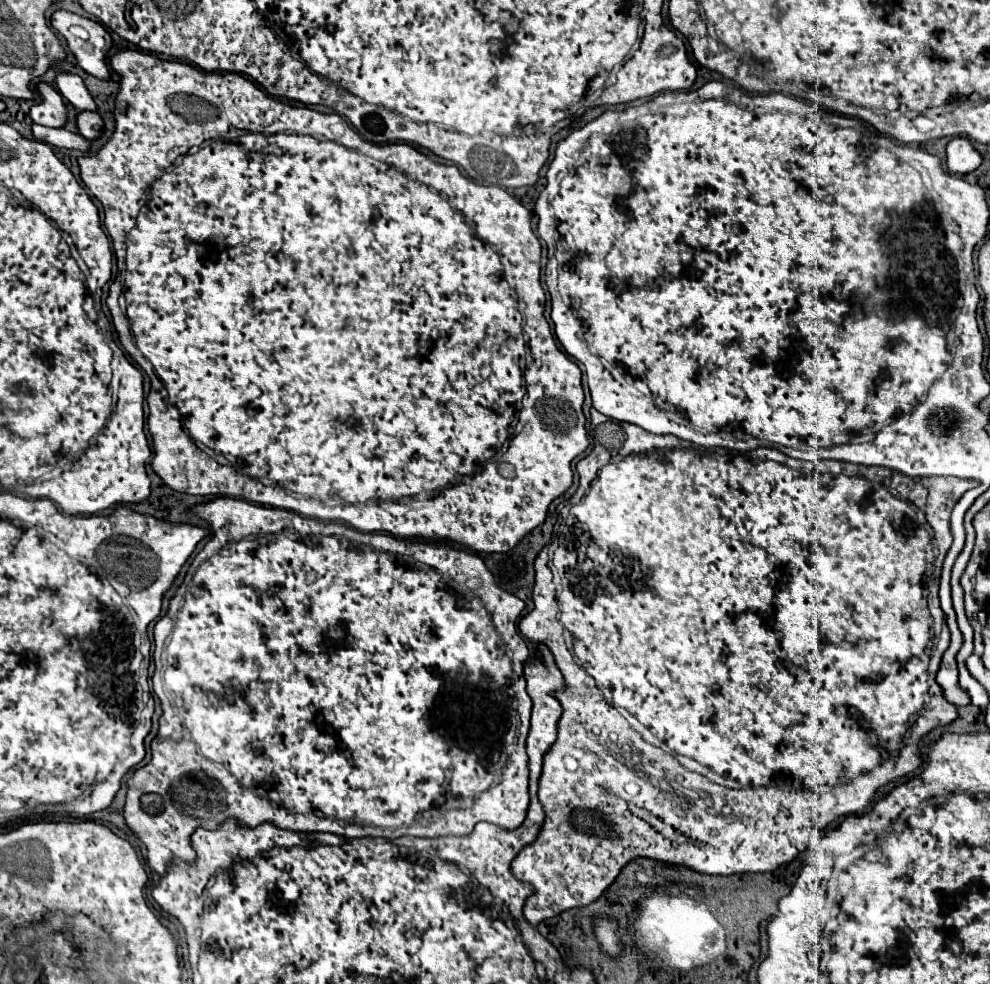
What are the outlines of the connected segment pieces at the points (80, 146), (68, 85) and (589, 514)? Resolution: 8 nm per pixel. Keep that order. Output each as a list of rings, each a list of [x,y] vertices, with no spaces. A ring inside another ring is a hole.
[[[33,124],[31,134],[35,140],[41,140],[57,148],[71,148],[71,150],[81,150],[81,152],[89,150],[89,142],[81,134],[67,132],[65,128],[47,128],[41,124]]]
[[[59,72],[55,76],[55,86],[59,94],[69,100],[77,110],[95,110],[95,102],[87,92],[83,80],[71,72]]]
[[[613,422],[613,424],[611,424],[611,426],[609,426],[609,428],[611,428],[611,430],[609,430],[609,442],[605,442],[605,444],[607,444],[607,446],[611,446],[611,448],[615,448],[615,446],[617,446],[617,448],[621,448],[621,450],[623,450],[623,452],[647,452],[647,450],[649,450],[649,452],[647,452],[647,454],[619,454],[619,456],[617,456],[617,458],[615,458],[615,460],[613,460],[613,462],[607,462],[607,460],[609,460],[609,454],[607,454],[607,452],[609,452],[609,450],[607,450],[607,448],[605,448],[605,446],[603,446],[603,444],[601,444],[601,442],[597,442],[597,440],[595,440],[595,446],[593,446],[593,448],[595,448],[595,452],[593,452],[593,450],[591,450],[591,454],[589,454],[589,456],[587,456],[587,458],[583,458],[583,459],[582,459],[582,460],[581,460],[581,462],[578,462],[578,463],[577,463],[577,465],[576,465],[576,469],[577,469],[577,472],[578,472],[578,474],[579,474],[579,487],[578,487],[578,489],[577,489],[577,491],[576,491],[576,493],[575,493],[575,494],[574,494],[574,495],[573,495],[573,496],[572,496],[572,497],[571,497],[571,498],[570,498],[570,499],[569,499],[569,502],[570,502],[570,503],[572,503],[572,504],[573,504],[573,505],[574,505],[574,504],[575,504],[575,506],[571,506],[571,510],[569,510],[569,520],[565,520],[565,528],[563,528],[563,532],[561,532],[561,534],[559,534],[559,536],[557,536],[557,540],[559,540],[559,548],[557,548],[557,550],[555,550],[555,556],[553,556],[553,564],[555,564],[555,568],[557,568],[557,570],[559,570],[559,576],[561,576],[561,584],[563,584],[563,592],[561,592],[561,596],[559,596],[559,604],[557,604],[557,592],[555,592],[555,584],[553,584],[553,576],[551,576],[551,570],[549,570],[549,566],[547,566],[547,562],[549,562],[549,558],[551,558],[551,550],[553,550],[553,546],[551,546],[551,544],[547,544],[547,546],[545,546],[545,548],[543,548],[543,550],[541,550],[541,552],[539,552],[539,556],[537,556],[537,560],[535,560],[535,586],[533,586],[533,602],[535,602],[535,610],[533,610],[533,612],[529,612],[529,614],[527,614],[527,616],[523,616],[523,618],[521,618],[521,622],[519,622],[519,628],[521,628],[521,632],[523,632],[523,634],[525,634],[525,638],[527,638],[527,640],[531,640],[531,642],[533,642],[533,644],[535,644],[535,642],[543,642],[543,644],[547,644],[547,646],[549,646],[549,650],[551,650],[551,652],[553,652],[553,656],[555,656],[555,662],[557,662],[557,666],[559,666],[559,670],[561,670],[561,674],[563,674],[563,678],[565,678],[565,690],[563,690],[563,692],[559,692],[559,694],[557,694],[557,700],[559,700],[559,702],[561,702],[561,706],[563,706],[563,714],[561,714],[561,718],[559,718],[559,722],[557,722],[557,730],[559,730],[559,736],[557,736],[557,742],[555,742],[555,744],[553,744],[553,746],[551,746],[551,748],[549,748],[549,752],[547,752],[547,754],[545,754],[545,758],[543,758],[543,774],[541,774],[541,780],[539,780],[539,802],[541,802],[541,806],[543,806],[543,810],[545,810],[545,822],[543,822],[543,826],[541,826],[541,830],[539,830],[539,834],[537,834],[537,838],[535,838],[535,840],[533,840],[533,842],[531,842],[531,844],[527,844],[527,846],[523,846],[523,848],[521,848],[521,852],[519,852],[519,854],[517,854],[517,856],[515,856],[515,858],[513,858],[513,862],[511,862],[511,874],[513,874],[513,876],[515,876],[515,878],[517,878],[517,880],[519,880],[519,882],[527,882],[527,884],[531,884],[531,886],[533,886],[533,894],[531,894],[531,896],[529,896],[529,898],[527,898],[527,900],[525,900],[525,906],[523,906],[523,916],[525,916],[525,920],[527,920],[527,922],[529,922],[529,924],[531,924],[531,926],[537,926],[537,924],[539,924],[539,922],[541,922],[541,920],[547,920],[547,918],[553,918],[553,916],[557,916],[557,914],[561,914],[561,912],[563,912],[563,910],[571,910],[571,908],[577,908],[577,906],[587,906],[587,904],[591,904],[591,902],[595,902],[595,900],[597,900],[597,898],[599,898],[599,896],[601,896],[601,894],[603,894],[603,892],[605,892],[605,890],[607,890],[607,888],[609,888],[609,886],[611,886],[611,884],[613,884],[613,882],[615,882],[615,878],[617,878],[617,874],[619,874],[619,872],[621,872],[621,868],[623,868],[623,866],[625,866],[625,864],[629,864],[629,862],[631,862],[631,860],[633,860],[633,858],[639,858],[639,856],[647,856],[647,858],[655,858],[655,860],[663,860],[663,862],[671,862],[671,864],[681,864],[681,866],[687,866],[687,868],[691,868],[691,870],[697,870],[697,872],[705,872],[705,874],[719,874],[719,876],[731,876],[731,874],[739,874],[739,872],[771,872],[771,870],[775,870],[775,868],[779,868],[779,866],[781,866],[781,864],[787,864],[787,862],[791,862],[791,860],[793,860],[793,858],[795,858],[795,856],[797,856],[797,854],[799,854],[799,852],[803,852],[803,850],[805,850],[805,848],[807,848],[807,842],[809,842],[809,836],[811,836],[811,832],[813,832],[813,828],[819,828],[819,824],[821,824],[821,826],[823,826],[823,828],[825,828],[825,826],[827,826],[827,824],[825,824],[825,822],[827,822],[827,820],[815,820],[815,804],[818,804],[818,799],[819,799],[819,802],[823,802],[823,810],[827,810],[827,818],[837,818],[837,816],[843,816],[843,814],[861,814],[861,812],[865,812],[865,810],[867,810],[867,806],[869,806],[869,802],[873,802],[873,798],[875,798],[875,794],[877,794],[877,788],[883,788],[883,786],[885,786],[885,784],[891,784],[891,782],[895,782],[895,780],[899,780],[899,778],[903,778],[903,776],[907,776],[907,772],[915,772],[915,770],[917,770],[917,768],[919,768],[919,766],[921,766],[921,758],[919,758],[919,748],[917,748],[917,742],[919,742],[919,740],[921,740],[921,738],[923,738],[923,736],[925,736],[925,734],[927,734],[927,732],[929,732],[929,730],[933,730],[933,728],[935,728],[935,726],[943,726],[943,724],[949,724],[949,722],[951,722],[951,720],[955,720],[955,718],[957,718],[957,708],[955,708],[955,706],[951,706],[951,704],[949,704],[949,702],[947,702],[947,700],[945,700],[945,698],[943,698],[943,694],[941,694],[941,686],[939,686],[939,684],[937,684],[937,682],[935,682],[935,674],[937,674],[937,668],[939,668],[939,662],[941,662],[941,656],[943,656],[943,648],[937,648],[937,646],[939,646],[939,642],[937,642],[937,640],[935,640],[935,636],[937,636],[937,634],[935,634],[935,630],[933,630],[933,618],[931,618],[931,614],[929,614],[929,604],[927,604],[927,596],[929,596],[929,592],[927,592],[927,580],[929,580],[929,576],[931,576],[931,568],[933,568],[933,560],[935,560],[935,556],[933,556],[933,550],[931,550],[931,536],[929,536],[929,530],[927,530],[927,526],[923,526],[923,522],[921,522],[921,520],[919,520],[919,518],[915,518],[915,510],[911,510],[911,506],[909,506],[909,502],[899,502],[899,498],[895,498],[895,496],[893,496],[893,494],[895,494],[895,486],[891,486],[891,482],[895,482],[895,478],[903,478],[903,474],[895,474],[895,472],[885,472],[885,470],[883,470],[883,484],[885,484],[885,486],[887,486],[887,480],[889,480],[889,486],[887,486],[887,488],[889,488],[889,490],[890,490],[890,492],[889,492],[889,490],[887,490],[887,488],[885,488],[885,486],[879,486],[879,484],[877,484],[877,482],[867,482],[867,478],[857,478],[857,476],[849,476],[849,474],[845,474],[845,472],[843,472],[843,462],[833,462],[833,460],[819,460],[819,462],[827,462],[827,464],[829,464],[829,466],[827,466],[827,468],[825,468],[825,466],[823,466],[823,468],[819,468],[819,470],[817,470],[817,472],[801,472],[801,470],[795,470],[795,468],[789,468],[789,466],[787,466],[787,462],[785,462],[785,458],[787,458],[787,456],[783,456],[783,454],[781,454],[781,452],[777,452],[777,450],[773,450],[773,448],[757,448],[757,450],[751,450],[751,452],[731,452],[731,450],[721,450],[721,448],[693,448],[693,444],[691,444],[691,442],[685,442],[685,440],[681,440],[681,438],[677,438],[677,436],[671,436],[671,434],[651,434],[651,432],[647,432],[647,430],[643,430],[643,428],[639,428],[639,426],[635,426],[635,424],[629,424],[629,422]],[[563,626],[565,626],[565,628],[567,628],[567,630],[569,630],[569,632],[573,632],[573,634],[575,634],[575,646],[567,646],[567,644],[565,644],[565,636],[563,636],[563,634],[565,634],[565,630],[563,630]],[[661,749],[664,749],[664,750],[665,750],[665,751],[667,751],[667,752],[668,752],[668,751],[669,751],[669,753],[671,753],[671,754],[674,754],[674,755],[675,755],[675,756],[676,756],[676,758],[677,758],[677,759],[678,759],[678,760],[679,760],[679,761],[680,761],[680,763],[682,763],[682,765],[684,765],[684,757],[686,757],[686,756],[689,756],[689,758],[693,758],[693,760],[697,760],[697,762],[699,762],[699,764],[703,764],[703,766],[709,766],[709,768],[713,768],[713,772],[717,772],[717,774],[719,774],[719,776],[725,776],[725,778],[731,778],[731,780],[737,780],[737,782],[741,782],[741,784],[743,784],[743,786],[746,786],[746,787],[744,787],[744,788],[741,788],[741,790],[733,790],[733,788],[727,788],[727,786],[721,786],[721,784],[717,784],[717,783],[715,783],[715,782],[709,782],[709,780],[707,780],[707,778],[703,778],[703,776],[701,776],[701,774],[699,774],[699,773],[697,773],[697,772],[694,772],[694,771],[690,771],[690,770],[685,770],[685,768],[683,768],[683,766],[681,766],[681,764],[679,764],[679,762],[677,762],[677,760],[675,760],[675,758],[673,758],[673,756],[671,756],[671,754],[667,754],[667,752],[663,752],[663,750],[661,750]],[[887,752],[889,752],[889,754],[897,754],[897,756],[893,756],[893,758],[887,758],[887,760],[883,760],[883,762],[881,762],[881,766],[877,766],[877,764],[879,764],[879,760],[881,760],[881,756],[883,756],[883,754],[887,754]],[[823,784],[829,784],[829,786],[835,786],[835,788],[829,788],[829,790],[819,790],[819,792],[817,792],[817,788],[821,788],[821,786],[823,786]]]

